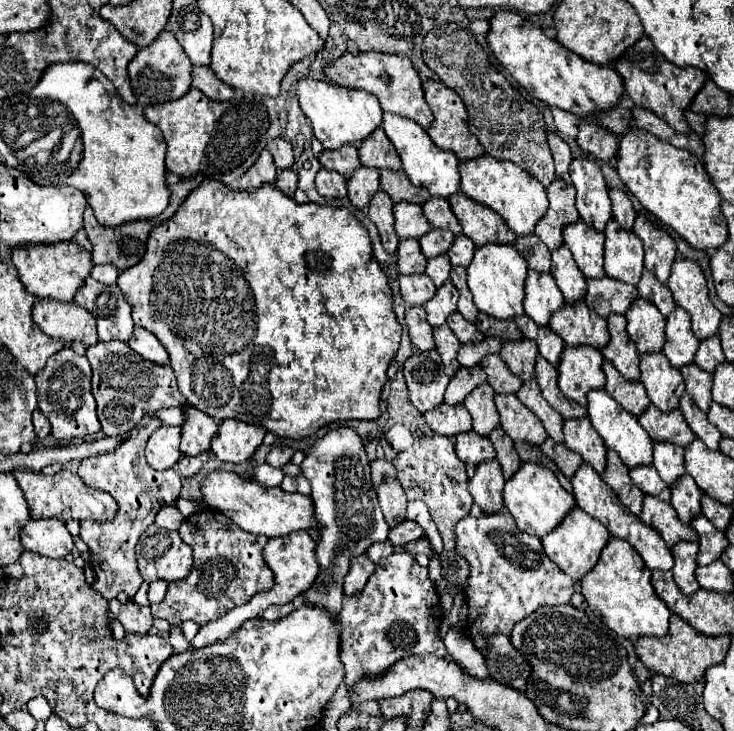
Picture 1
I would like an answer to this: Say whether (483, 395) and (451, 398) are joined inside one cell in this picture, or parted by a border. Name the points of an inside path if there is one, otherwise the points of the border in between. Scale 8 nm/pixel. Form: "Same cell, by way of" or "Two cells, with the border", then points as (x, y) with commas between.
Two cells, with the border (463, 404), (465, 397), (473, 389), (486, 382)

